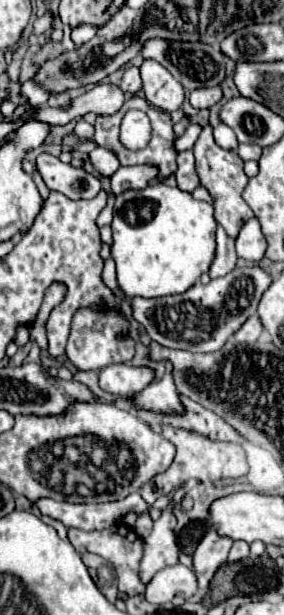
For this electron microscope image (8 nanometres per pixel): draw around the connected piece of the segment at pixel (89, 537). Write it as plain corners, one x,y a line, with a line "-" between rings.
114,524
108,530
94,530
94,532
68,528
68,540
80,554
82,552
94,552
94,554
102,556
104,560
112,562
112,566
118,572
118,588
120,588
120,592
126,592
128,596
144,594
144,584
142,584
142,580
138,576
138,564
140,564
140,558
142,558
142,538
130,526

